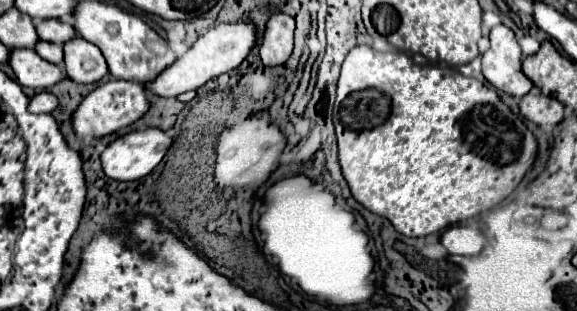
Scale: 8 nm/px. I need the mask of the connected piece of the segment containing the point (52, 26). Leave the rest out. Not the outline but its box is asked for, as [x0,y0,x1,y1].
[34,20,76,44]

